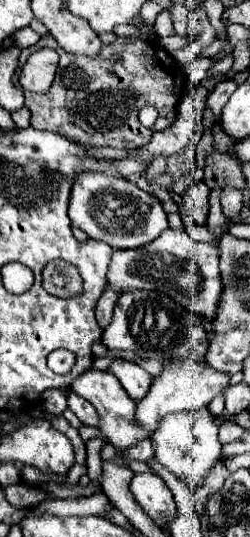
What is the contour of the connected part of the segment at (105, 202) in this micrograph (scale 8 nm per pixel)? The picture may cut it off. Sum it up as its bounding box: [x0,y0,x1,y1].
[69,172,167,250]

